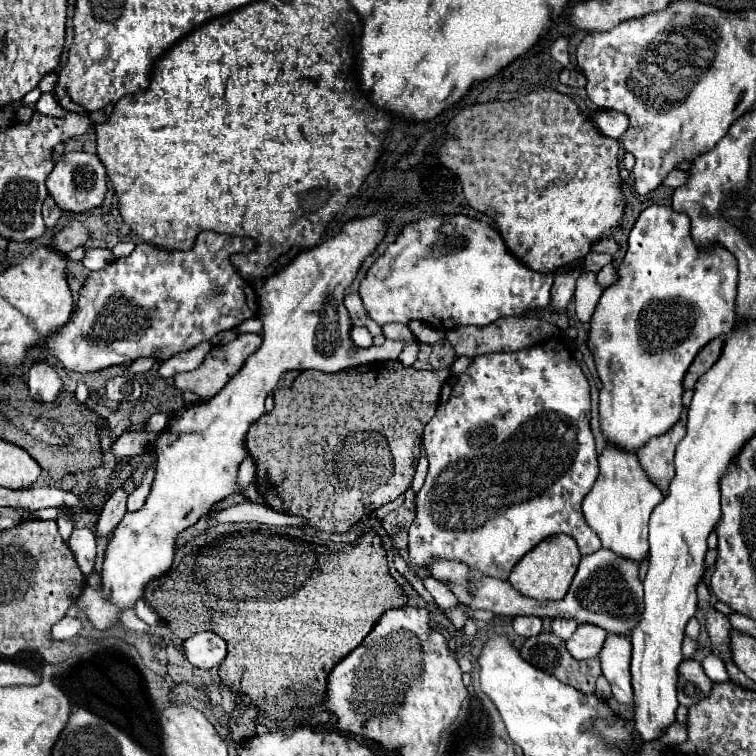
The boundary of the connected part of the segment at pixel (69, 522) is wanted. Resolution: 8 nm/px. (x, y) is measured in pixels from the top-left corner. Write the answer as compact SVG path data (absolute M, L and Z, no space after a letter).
M57 516L57 526L59 526L59 534L63 536L63 540L67 542L73 532L73 516Z

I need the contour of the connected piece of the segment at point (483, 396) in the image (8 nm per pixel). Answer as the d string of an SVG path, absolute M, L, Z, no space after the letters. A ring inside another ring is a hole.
M549 338L547 342L535 344L533 348L523 348L517 352L501 352L501 354L483 354L473 360L469 370L457 380L457 382L447 382L441 390L441 400L437 406L437 414L431 418L431 422L425 426L423 432L423 442L429 458L429 474L427 480L421 488L421 492L415 498L417 504L417 518L409 528L409 550L411 550L411 564L417 564L419 568L427 568L423 564L429 562L431 556L439 558L449 558L449 560L461 560L469 566L479 568L483 574L507 580L511 568L529 552L533 550L541 540L555 536L555 534L567 534L577 540L581 554L593 554L601 548L599 536L587 526L583 512L581 512L581 502L591 490L599 466L597 466L597 452L595 452L595 442L593 434L589 428L591 420L591 400L589 400L589 382L583 376L577 360L573 358L573 352L565 340Z

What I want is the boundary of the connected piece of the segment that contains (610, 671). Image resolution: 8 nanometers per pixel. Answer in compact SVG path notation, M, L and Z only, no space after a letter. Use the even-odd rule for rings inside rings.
M607 636L601 652L601 670L613 688L613 696L617 702L631 706L633 704L633 688L631 688L631 640L629 636Z

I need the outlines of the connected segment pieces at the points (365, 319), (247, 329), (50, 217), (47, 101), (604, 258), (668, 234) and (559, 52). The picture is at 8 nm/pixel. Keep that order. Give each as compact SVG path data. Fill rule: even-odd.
M358 293L347 296L345 306L347 306L349 316L351 316L353 326L365 326L365 328L369 328L371 334L381 334L381 326L379 324L373 324L373 320L369 320L369 316L367 316L363 304L361 304L361 298L359 298Z
M258 317L245 320L238 326L239 333L256 333L262 332L263 324Z
M49 196L49 198L45 200L45 204L43 204L43 220L45 220L45 226L47 226L49 230L53 230L59 218L61 218L61 210L59 210L57 204L53 202L53 198Z
M43 94L43 96L39 98L39 102L35 104L35 110L41 112L41 114L59 116L59 118L67 114L67 110L63 110L63 108L59 106L59 102L57 102L57 98L55 98L53 94Z
M589 252L585 258L585 268L591 272L599 272L603 266L612 262L612 256L606 253Z
M653 204L645 208L629 234L629 248L617 270L617 280L603 290L589 322L587 346L603 382L599 394L601 430L605 440L629 452L641 448L649 438L665 434L679 420L683 410L683 376L693 356L697 356L709 340L733 330L737 260L733 260L733 254L727 250L699 252L689 228L689 218L671 206Z
M561 36L552 44L549 49L551 58L559 62L563 67L570 65L568 45L568 39L565 36Z

